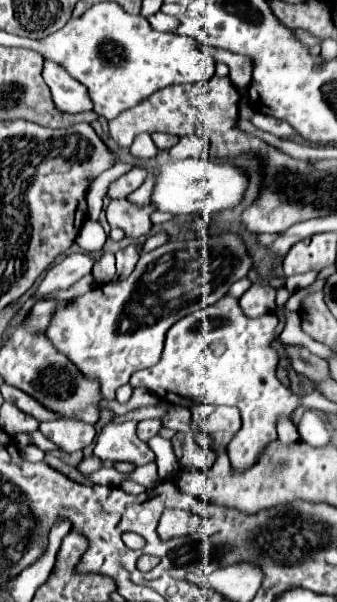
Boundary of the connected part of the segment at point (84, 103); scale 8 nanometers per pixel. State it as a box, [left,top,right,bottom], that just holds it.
[42,58,92,114]

